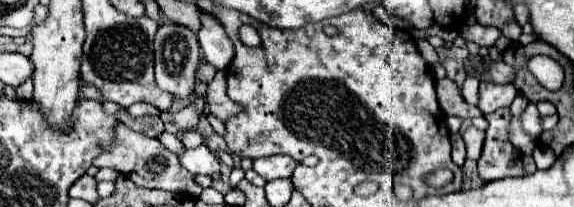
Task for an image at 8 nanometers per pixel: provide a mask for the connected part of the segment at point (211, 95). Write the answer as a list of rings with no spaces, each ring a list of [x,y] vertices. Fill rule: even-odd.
[[[217,73],[215,79],[209,83],[207,87],[207,103],[209,103],[209,109],[215,117],[219,117],[221,121],[227,121],[231,115],[235,115],[237,111],[243,111],[243,107],[235,101],[231,101],[225,93],[225,73]]]

